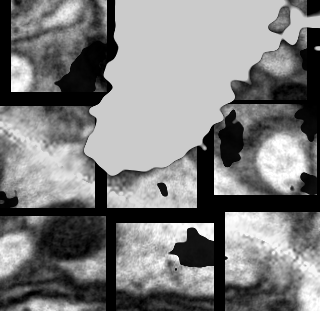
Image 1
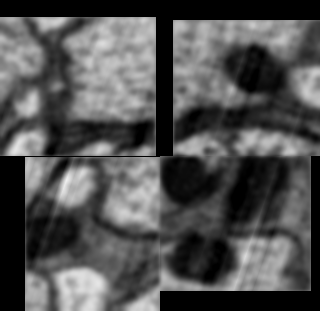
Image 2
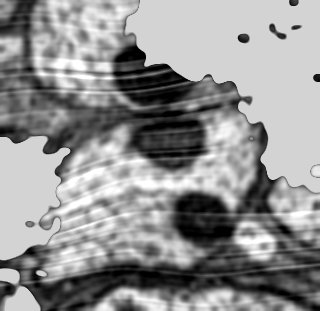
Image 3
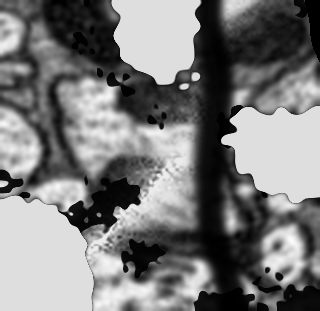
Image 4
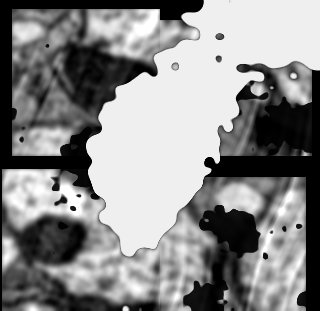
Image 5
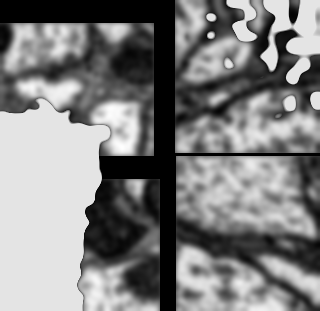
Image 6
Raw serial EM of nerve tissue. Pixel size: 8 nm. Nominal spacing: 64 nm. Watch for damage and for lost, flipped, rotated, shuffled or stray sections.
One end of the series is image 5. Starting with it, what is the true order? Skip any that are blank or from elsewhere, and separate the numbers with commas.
5, 3, 1, 2, 4, 6

